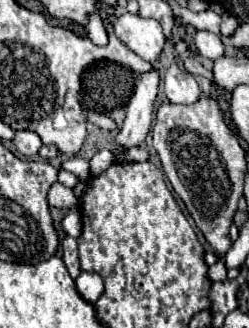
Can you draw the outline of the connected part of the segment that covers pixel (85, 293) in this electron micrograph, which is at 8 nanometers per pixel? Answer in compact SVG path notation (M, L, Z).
M82 271L76 279L76 289L78 289L78 293L82 295L84 301L94 305L98 301L98 297L102 295L102 291L104 291L102 277L98 273L84 273Z

